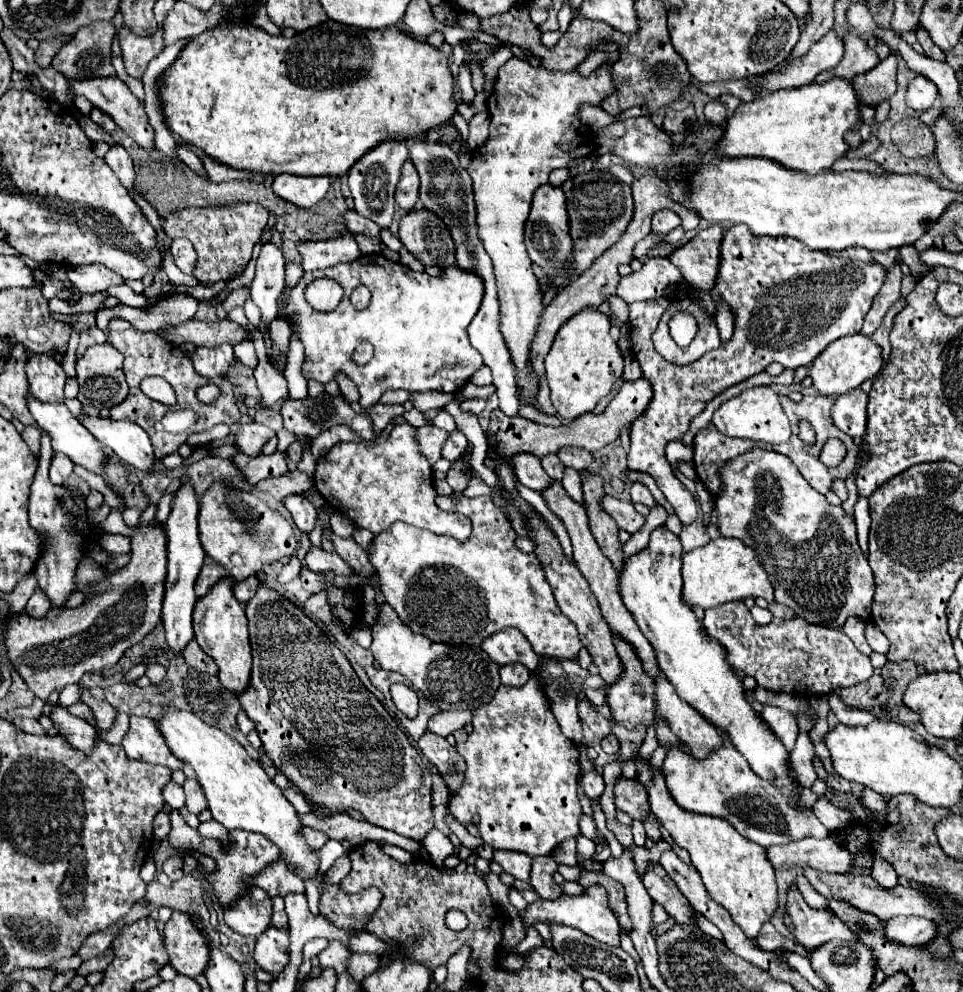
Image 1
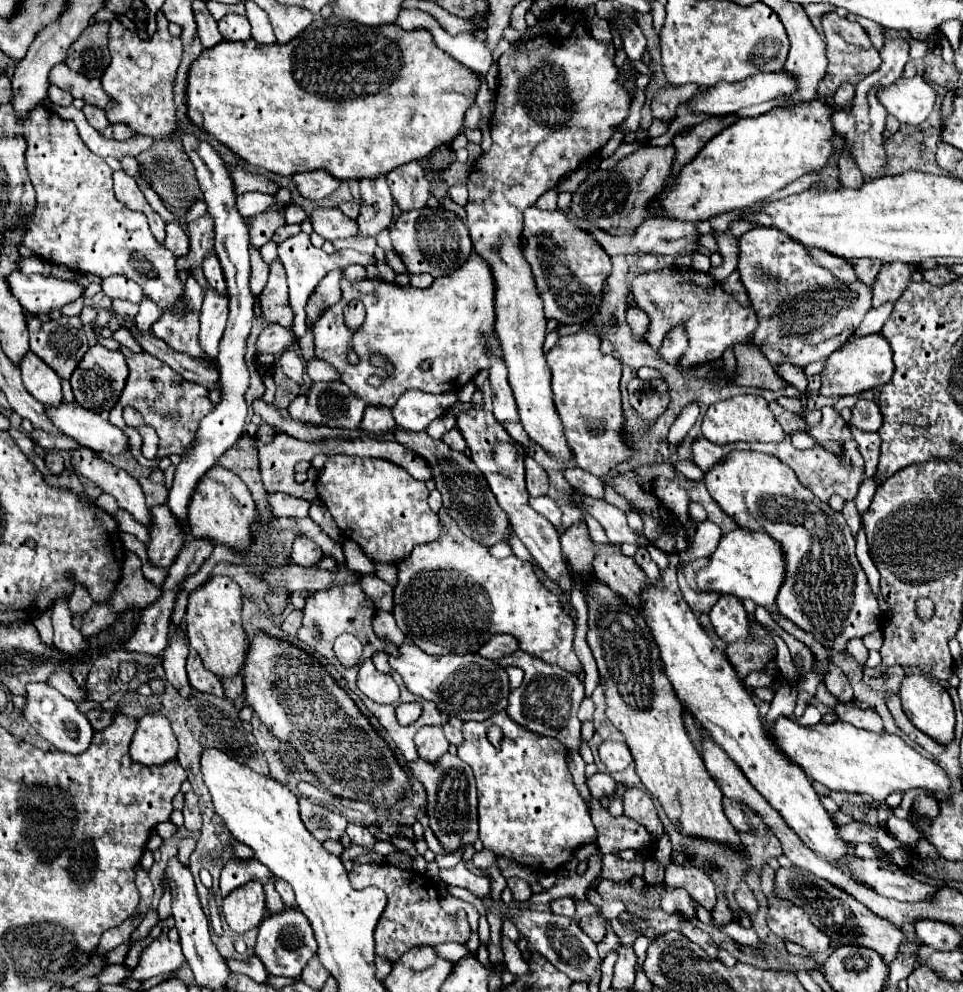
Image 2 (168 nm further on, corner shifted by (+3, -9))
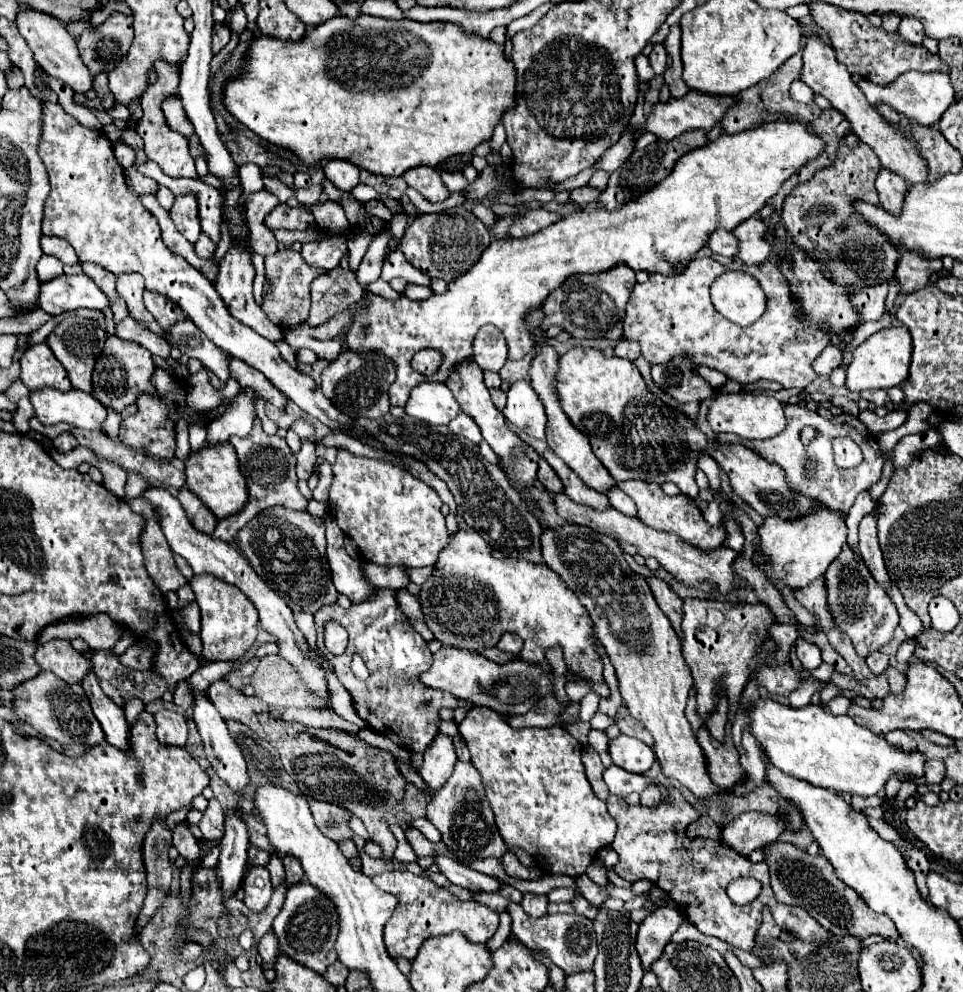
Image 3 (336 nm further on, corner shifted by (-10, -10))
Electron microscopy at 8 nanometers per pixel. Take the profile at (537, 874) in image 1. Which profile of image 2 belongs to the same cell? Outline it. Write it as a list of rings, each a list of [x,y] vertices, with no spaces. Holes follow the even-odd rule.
[[[561,897],[561,899],[555,899],[549,903],[551,911],[557,913],[557,915],[563,915],[563,917],[573,917],[575,915],[575,903],[571,897]]]

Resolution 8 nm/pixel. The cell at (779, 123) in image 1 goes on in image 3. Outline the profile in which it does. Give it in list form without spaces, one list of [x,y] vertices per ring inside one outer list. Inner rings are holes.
[[[776,120],[770,124],[760,124],[750,130],[742,130],[732,136],[724,134],[718,140],[708,142],[706,146],[684,154],[664,180],[660,180],[648,192],[622,204],[618,210],[606,210],[602,206],[584,206],[576,212],[562,216],[558,222],[546,226],[544,230],[538,230],[536,234],[524,238],[510,236],[510,238],[494,240],[482,252],[482,258],[476,262],[476,266],[470,272],[462,274],[462,278],[450,282],[444,294],[434,294],[422,302],[408,300],[406,296],[402,296],[396,302],[390,302],[382,296],[374,296],[372,292],[366,292],[366,298],[370,298],[370,310],[362,310],[362,314],[354,318],[354,324],[348,330],[346,344],[358,354],[364,354],[366,348],[380,348],[390,360],[398,364],[396,382],[390,386],[390,404],[406,406],[410,390],[416,384],[426,380],[444,382],[450,370],[454,368],[454,364],[462,362],[464,358],[470,358],[470,346],[474,334],[484,324],[494,324],[496,328],[502,330],[508,342],[510,360],[518,360],[524,354],[528,354],[534,342],[532,342],[530,328],[526,324],[526,316],[530,314],[530,310],[542,306],[548,294],[554,292],[572,274],[600,274],[618,264],[626,264],[632,270],[644,270],[648,274],[656,272],[662,276],[670,276],[676,274],[678,270],[684,270],[692,260],[694,252],[706,246],[710,232],[718,228],[734,230],[740,222],[758,214],[764,208],[766,200],[780,190],[782,182],[788,180],[792,174],[796,174],[810,158],[816,158],[822,150],[824,150],[822,140],[810,134],[808,128],[800,122]],[[422,348],[434,348],[442,352],[442,364],[438,372],[432,376],[418,374],[410,366],[412,356]]]

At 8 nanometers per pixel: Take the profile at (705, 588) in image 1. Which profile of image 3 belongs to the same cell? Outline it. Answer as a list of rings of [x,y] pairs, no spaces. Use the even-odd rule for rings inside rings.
[[[814,506],[810,514],[784,520],[780,516],[768,516],[760,526],[758,534],[762,544],[758,552],[768,556],[768,566],[760,566],[768,578],[776,578],[782,586],[800,590],[806,588],[814,578],[818,578],[842,552],[846,544],[846,522],[844,514],[830,510],[828,506]]]

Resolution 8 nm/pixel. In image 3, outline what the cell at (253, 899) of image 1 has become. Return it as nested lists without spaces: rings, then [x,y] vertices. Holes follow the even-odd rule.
[[[252,866],[248,868],[244,880],[242,880],[242,888],[244,888],[244,904],[254,910],[254,912],[262,912],[272,896],[272,882],[270,882],[270,874],[264,866]]]

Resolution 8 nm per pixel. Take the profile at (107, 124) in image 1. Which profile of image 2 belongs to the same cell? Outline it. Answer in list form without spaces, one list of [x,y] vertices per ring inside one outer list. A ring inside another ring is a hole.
[[[85,105],[85,107],[83,107],[83,113],[85,113],[89,125],[95,127],[97,131],[103,131],[103,129],[109,127],[109,121],[107,121],[107,115],[105,115],[103,109],[97,109],[97,107],[93,107],[93,105],[91,105],[91,107]]]

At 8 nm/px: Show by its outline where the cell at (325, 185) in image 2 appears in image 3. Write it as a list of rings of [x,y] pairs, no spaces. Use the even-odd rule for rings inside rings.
[[[330,160],[326,166],[324,166],[324,172],[326,172],[326,178],[340,190],[346,190],[350,192],[354,186],[358,186],[358,174],[360,174],[360,168],[352,162],[346,162],[346,160]]]

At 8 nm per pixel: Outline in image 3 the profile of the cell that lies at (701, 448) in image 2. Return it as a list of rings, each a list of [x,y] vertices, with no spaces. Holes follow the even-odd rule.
[[[786,404],[784,410],[786,410],[788,424],[774,438],[760,440],[760,442],[748,442],[744,438],[738,438],[736,434],[720,434],[716,440],[720,444],[744,444],[744,446],[750,446],[752,450],[758,450],[758,454],[764,460],[774,462],[774,464],[778,464],[784,470],[786,484],[790,486],[790,490],[806,494],[808,498],[818,500],[820,504],[830,506],[832,510],[848,512],[848,508],[854,504],[856,496],[862,490],[866,490],[872,484],[876,484],[878,478],[880,478],[880,472],[882,472],[882,466],[884,466],[884,454],[880,452],[876,438],[870,434],[870,430],[866,430],[866,426],[856,416],[850,418],[846,414],[846,420],[836,422],[834,418],[824,418],[818,412],[812,412],[806,406],[802,406],[802,404],[796,404],[796,406]],[[804,426],[812,426],[818,432],[818,436],[808,446],[802,444],[802,440],[800,440],[800,432],[802,432]],[[838,436],[850,436],[862,448],[864,462],[860,466],[856,466],[856,468],[840,468],[840,466],[834,464],[832,440],[838,438]]]

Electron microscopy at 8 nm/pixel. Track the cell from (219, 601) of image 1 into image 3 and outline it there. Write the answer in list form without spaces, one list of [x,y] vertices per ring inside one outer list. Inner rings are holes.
[[[194,574],[190,586],[196,594],[196,602],[202,612],[202,632],[200,632],[200,638],[204,642],[202,656],[208,660],[242,658],[250,650],[258,634],[258,612],[250,602],[250,598],[242,594],[240,588],[212,574]]]

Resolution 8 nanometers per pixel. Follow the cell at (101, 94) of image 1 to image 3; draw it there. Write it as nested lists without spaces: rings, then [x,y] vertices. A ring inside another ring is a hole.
[[[18,14],[18,30],[28,42],[30,50],[34,52],[36,62],[54,78],[60,78],[64,84],[68,84],[74,92],[86,94],[92,90],[92,74],[86,70],[84,62],[80,60],[76,40],[66,32],[66,28],[60,22],[54,22],[54,18],[46,18],[46,14]]]

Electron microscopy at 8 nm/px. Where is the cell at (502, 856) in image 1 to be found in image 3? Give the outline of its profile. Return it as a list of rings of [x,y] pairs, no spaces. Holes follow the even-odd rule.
[[[526,892],[522,902],[520,902],[522,910],[526,914],[530,914],[532,918],[540,918],[540,916],[546,916],[546,906],[548,906],[548,898],[546,896],[540,896],[540,894],[532,894],[532,892]]]

